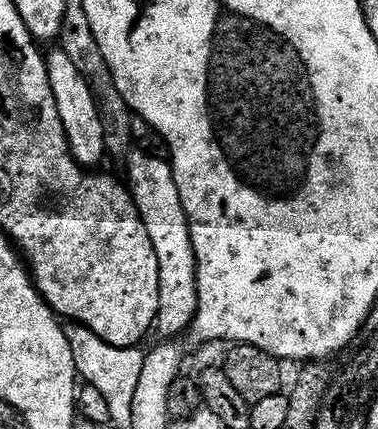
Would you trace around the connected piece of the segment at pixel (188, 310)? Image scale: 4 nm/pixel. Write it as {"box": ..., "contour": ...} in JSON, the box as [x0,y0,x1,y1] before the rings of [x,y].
{"box":[126,148,198,340],"contour":[[[139,148],[127,155],[128,178],[126,185],[132,191],[132,199],[136,201],[138,212],[142,216],[142,224],[146,224],[147,235],[154,244],[155,255],[158,256],[158,312],[155,329],[164,333],[168,340],[175,339],[189,329],[196,316],[198,290],[196,288],[196,253],[190,240],[190,228],[186,220],[186,212],[182,208],[182,196],[178,196],[178,184],[174,184],[174,172],[171,161],[167,157],[155,158]]]}

